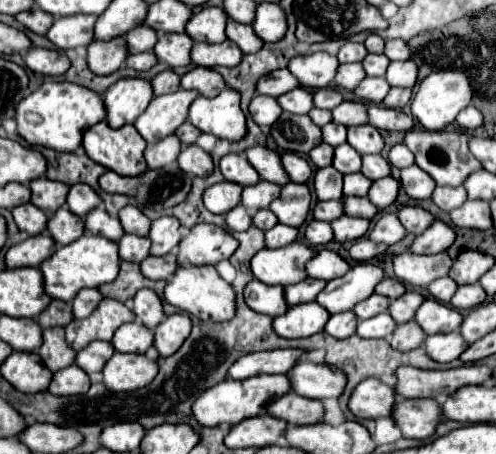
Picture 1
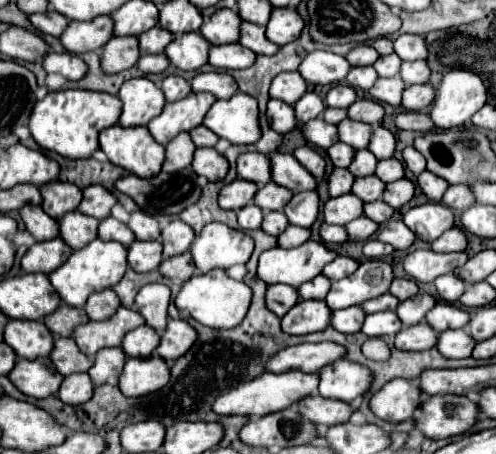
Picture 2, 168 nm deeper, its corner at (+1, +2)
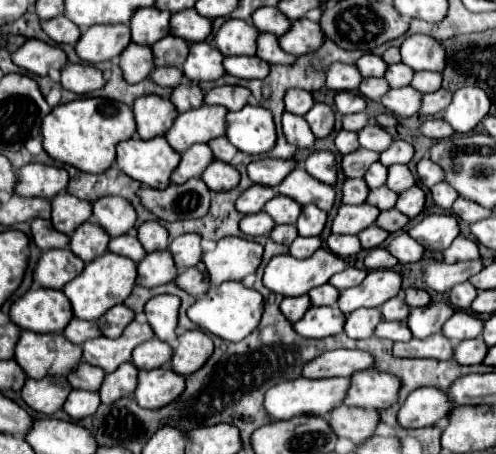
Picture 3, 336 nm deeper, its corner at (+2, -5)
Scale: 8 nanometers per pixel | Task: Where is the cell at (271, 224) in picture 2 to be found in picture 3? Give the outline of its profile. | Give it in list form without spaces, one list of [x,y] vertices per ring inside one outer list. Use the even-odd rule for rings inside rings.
[[[275,225],[273,231],[269,233],[269,237],[271,237],[275,243],[289,245],[289,243],[297,237],[297,227],[295,227],[295,225]]]

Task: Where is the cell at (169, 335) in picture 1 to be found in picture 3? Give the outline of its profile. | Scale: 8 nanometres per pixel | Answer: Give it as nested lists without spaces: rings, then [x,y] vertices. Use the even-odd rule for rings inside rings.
[[[183,331],[169,365],[179,375],[191,375],[209,359],[211,353],[213,341],[203,331]]]

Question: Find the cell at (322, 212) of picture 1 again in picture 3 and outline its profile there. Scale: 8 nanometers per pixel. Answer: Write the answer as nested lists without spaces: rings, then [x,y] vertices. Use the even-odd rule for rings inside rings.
[[[361,203],[361,205],[341,205],[335,219],[333,219],[333,225],[331,225],[331,231],[333,233],[347,233],[347,235],[357,235],[359,231],[371,227],[375,223],[379,215],[379,209],[373,207],[373,205],[367,205],[367,203]]]

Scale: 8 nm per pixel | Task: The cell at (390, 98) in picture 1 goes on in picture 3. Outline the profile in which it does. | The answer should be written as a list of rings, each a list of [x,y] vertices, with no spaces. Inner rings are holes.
[[[439,89],[439,91],[433,91],[433,93],[425,93],[417,113],[419,115],[439,115],[449,103],[451,103],[451,91]]]

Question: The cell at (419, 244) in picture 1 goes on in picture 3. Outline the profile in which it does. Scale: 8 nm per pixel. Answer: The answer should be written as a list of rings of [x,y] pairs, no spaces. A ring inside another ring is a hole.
[[[459,235],[451,247],[447,247],[443,251],[443,261],[445,263],[457,263],[457,261],[471,261],[471,259],[479,259],[479,249],[477,243]]]

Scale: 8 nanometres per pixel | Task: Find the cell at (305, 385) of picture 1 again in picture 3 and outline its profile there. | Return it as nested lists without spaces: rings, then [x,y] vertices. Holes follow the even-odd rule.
[[[375,369],[357,371],[351,375],[343,405],[385,409],[397,401],[399,385],[399,379],[391,373],[379,373]]]

